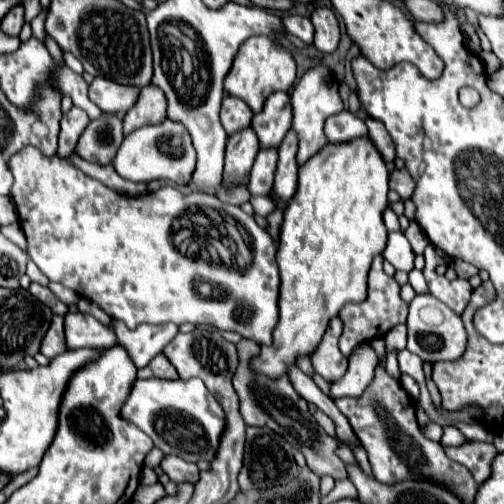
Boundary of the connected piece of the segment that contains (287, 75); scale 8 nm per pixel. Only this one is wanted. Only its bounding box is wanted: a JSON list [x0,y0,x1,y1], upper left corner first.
[224,35,296,113]

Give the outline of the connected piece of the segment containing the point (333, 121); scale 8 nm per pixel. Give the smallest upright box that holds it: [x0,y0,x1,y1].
[324,111,368,143]

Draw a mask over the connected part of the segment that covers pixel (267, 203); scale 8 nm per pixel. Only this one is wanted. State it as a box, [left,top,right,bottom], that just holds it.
[250,197,276,217]

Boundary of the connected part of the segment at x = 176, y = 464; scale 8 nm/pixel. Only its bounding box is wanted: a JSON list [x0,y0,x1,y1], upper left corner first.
[162,455,200,483]

